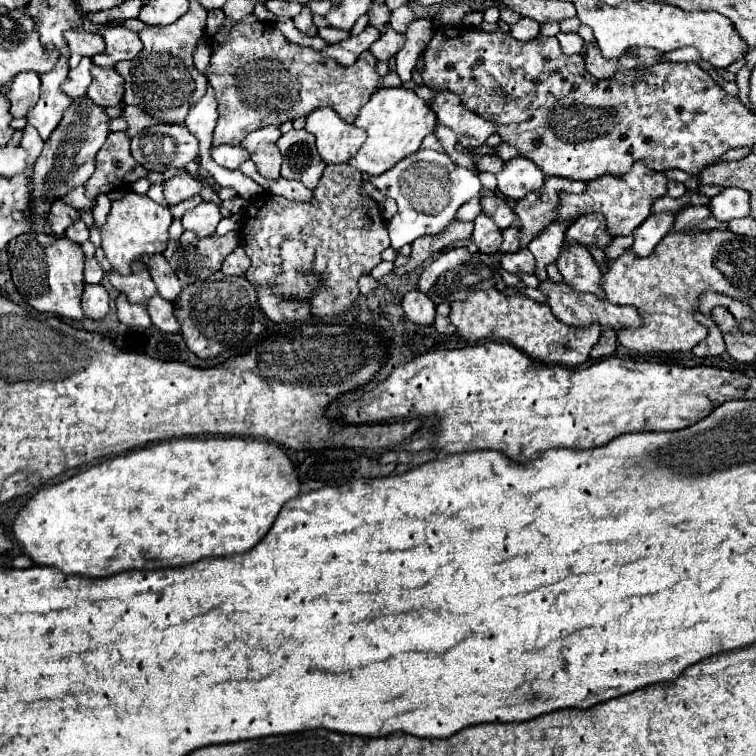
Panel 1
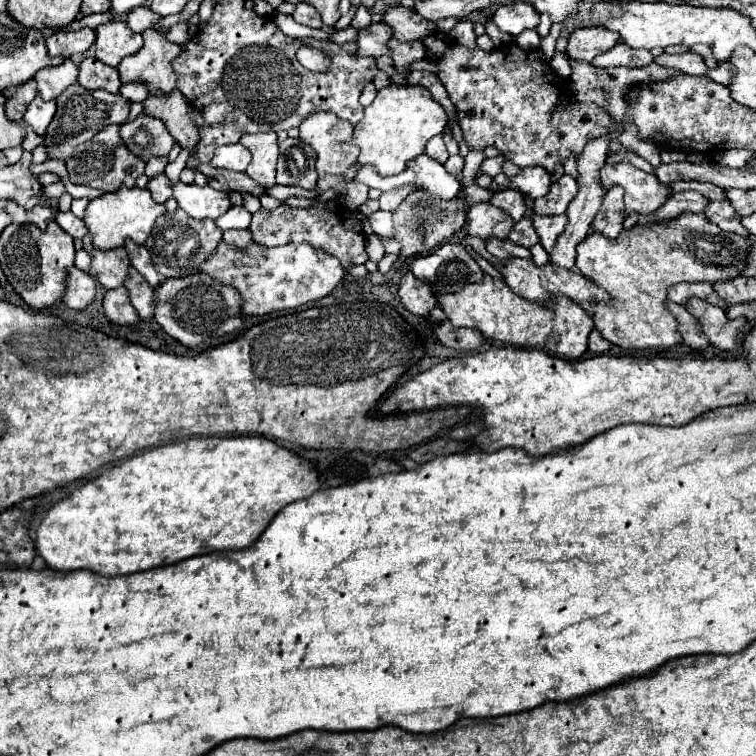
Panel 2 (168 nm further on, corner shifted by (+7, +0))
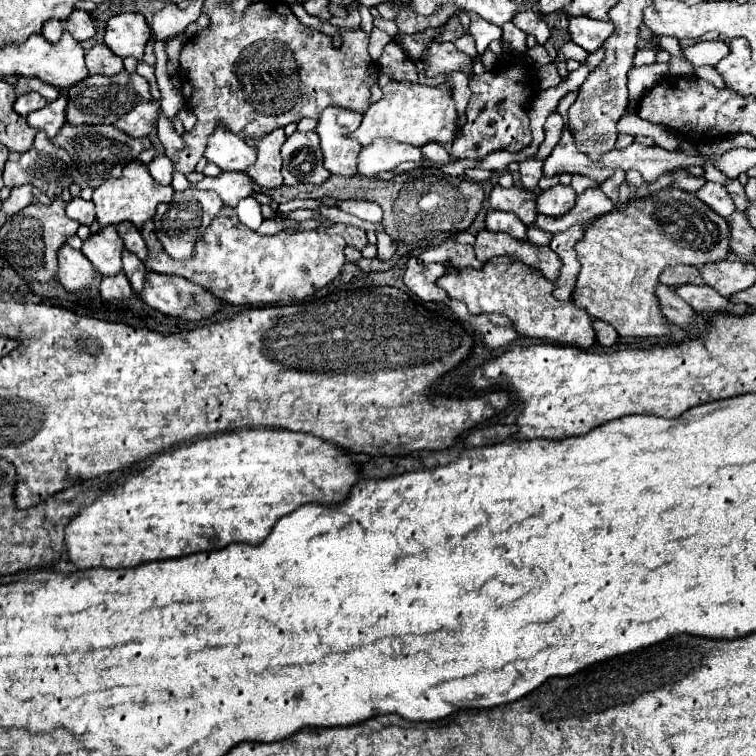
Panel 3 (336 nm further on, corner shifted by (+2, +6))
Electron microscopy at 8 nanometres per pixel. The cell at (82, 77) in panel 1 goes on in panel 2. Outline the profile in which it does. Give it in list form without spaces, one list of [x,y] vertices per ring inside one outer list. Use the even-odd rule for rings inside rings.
[[[66,59],[58,67],[38,71],[32,79],[38,83],[38,91],[40,91],[42,99],[50,101],[50,99],[56,99],[68,85],[76,83],[76,77],[78,77],[76,65],[70,59]]]

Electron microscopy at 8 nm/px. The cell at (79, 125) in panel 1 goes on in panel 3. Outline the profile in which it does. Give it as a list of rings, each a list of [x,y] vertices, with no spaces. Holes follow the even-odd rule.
[[[121,71],[113,77],[89,75],[77,85],[67,89],[67,125],[109,125],[115,123],[123,113],[131,111],[139,101],[151,101],[149,83],[137,73],[129,75]]]

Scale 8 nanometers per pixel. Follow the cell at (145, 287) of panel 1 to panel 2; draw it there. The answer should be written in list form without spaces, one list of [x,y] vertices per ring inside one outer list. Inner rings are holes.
[[[124,247],[106,249],[106,251],[94,249],[88,273],[94,279],[98,279],[104,289],[116,289],[124,285],[128,267],[130,267],[130,261],[128,261]]]

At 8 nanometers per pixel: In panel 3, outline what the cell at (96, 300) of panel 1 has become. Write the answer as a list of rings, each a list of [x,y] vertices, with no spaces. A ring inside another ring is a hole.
[[[69,245],[59,249],[59,283],[69,291],[77,293],[85,289],[93,281],[93,265],[91,261],[81,253],[71,249]]]

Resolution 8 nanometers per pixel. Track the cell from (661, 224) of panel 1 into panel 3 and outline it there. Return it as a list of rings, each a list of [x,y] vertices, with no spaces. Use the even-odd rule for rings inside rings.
[[[705,183],[699,191],[693,193],[695,197],[699,197],[705,205],[709,205],[717,215],[721,217],[729,217],[735,211],[735,205],[731,201],[731,195],[723,189],[723,185],[719,183]]]

